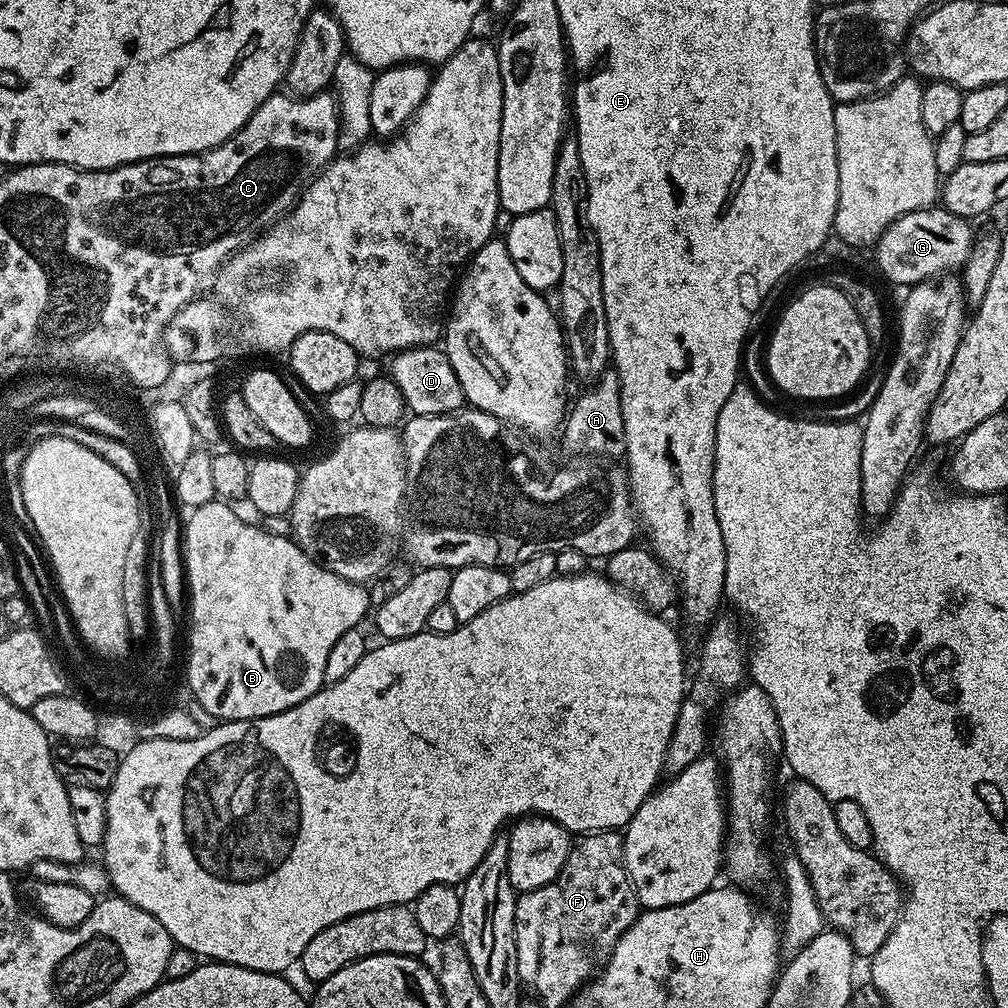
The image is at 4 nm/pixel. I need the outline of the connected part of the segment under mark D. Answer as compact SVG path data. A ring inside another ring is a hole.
M439 347L408 348L405 352L395 353L387 364L386 375L395 382L398 390L402 390L402 398L412 416L441 416L465 407L458 374L454 374L454 366L450 366L447 354Z

